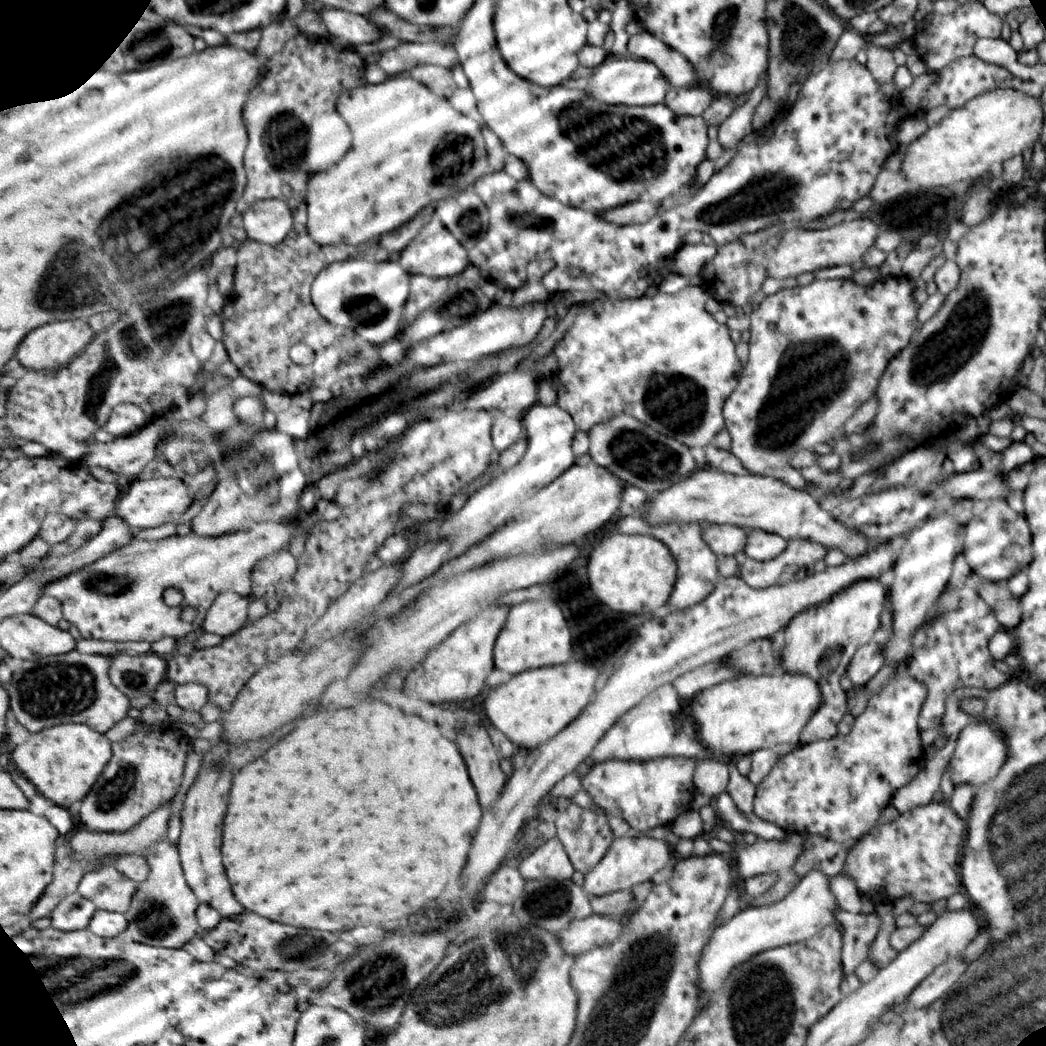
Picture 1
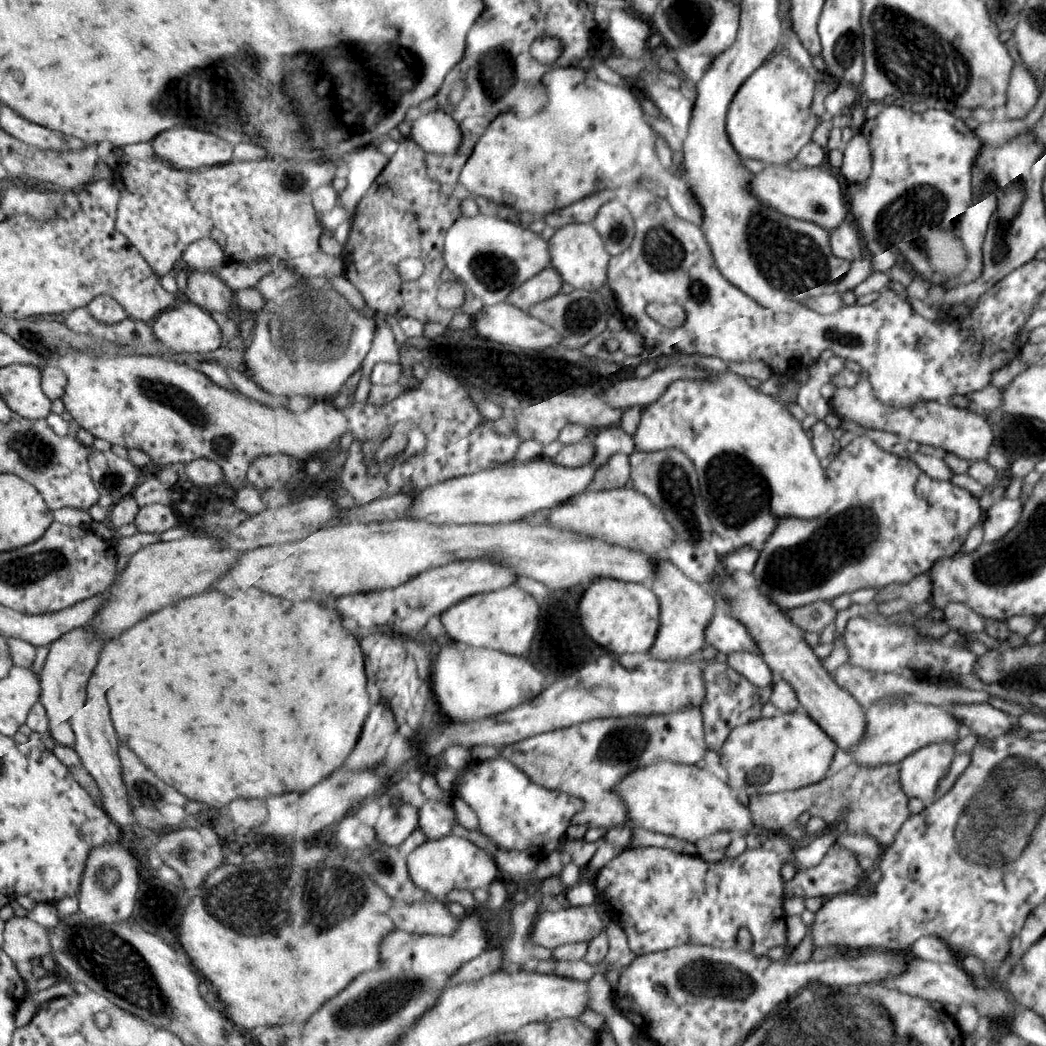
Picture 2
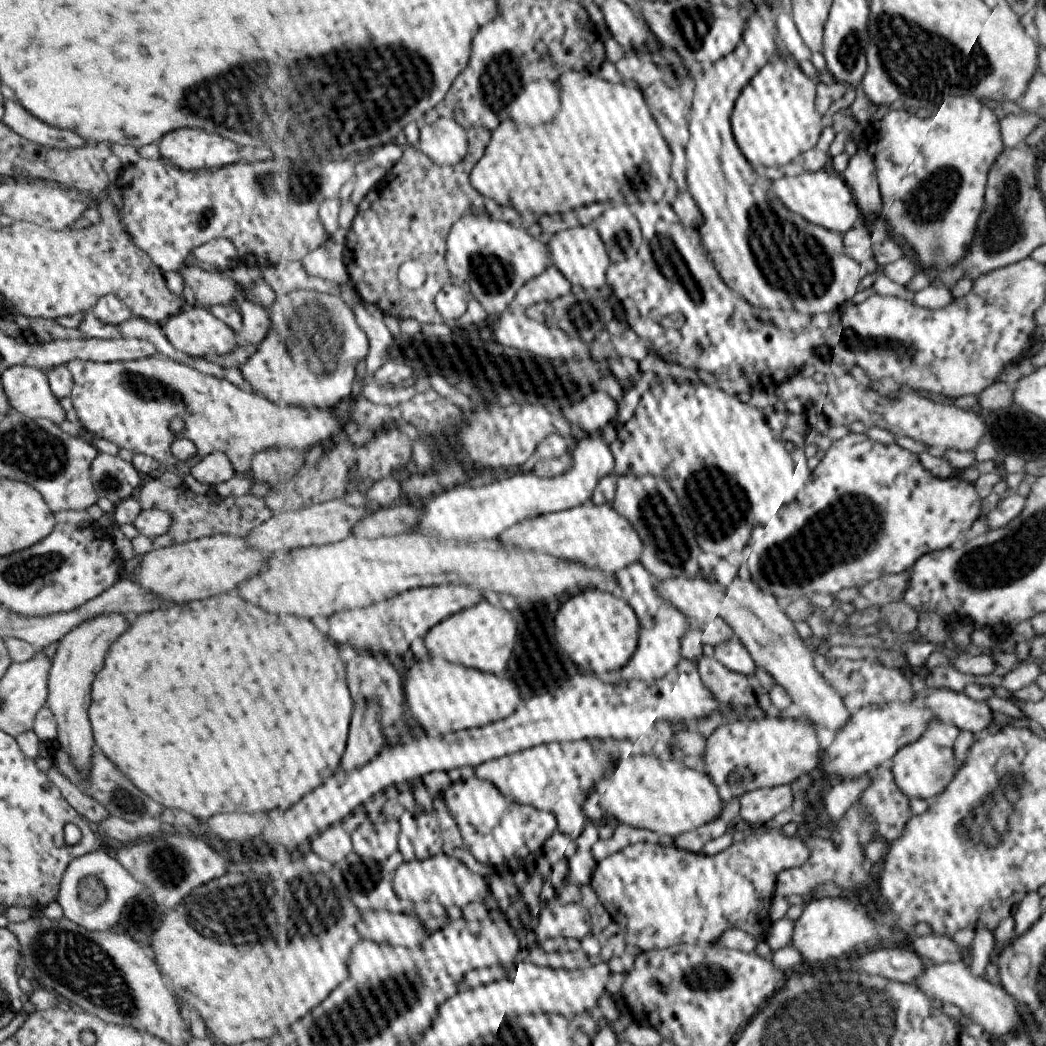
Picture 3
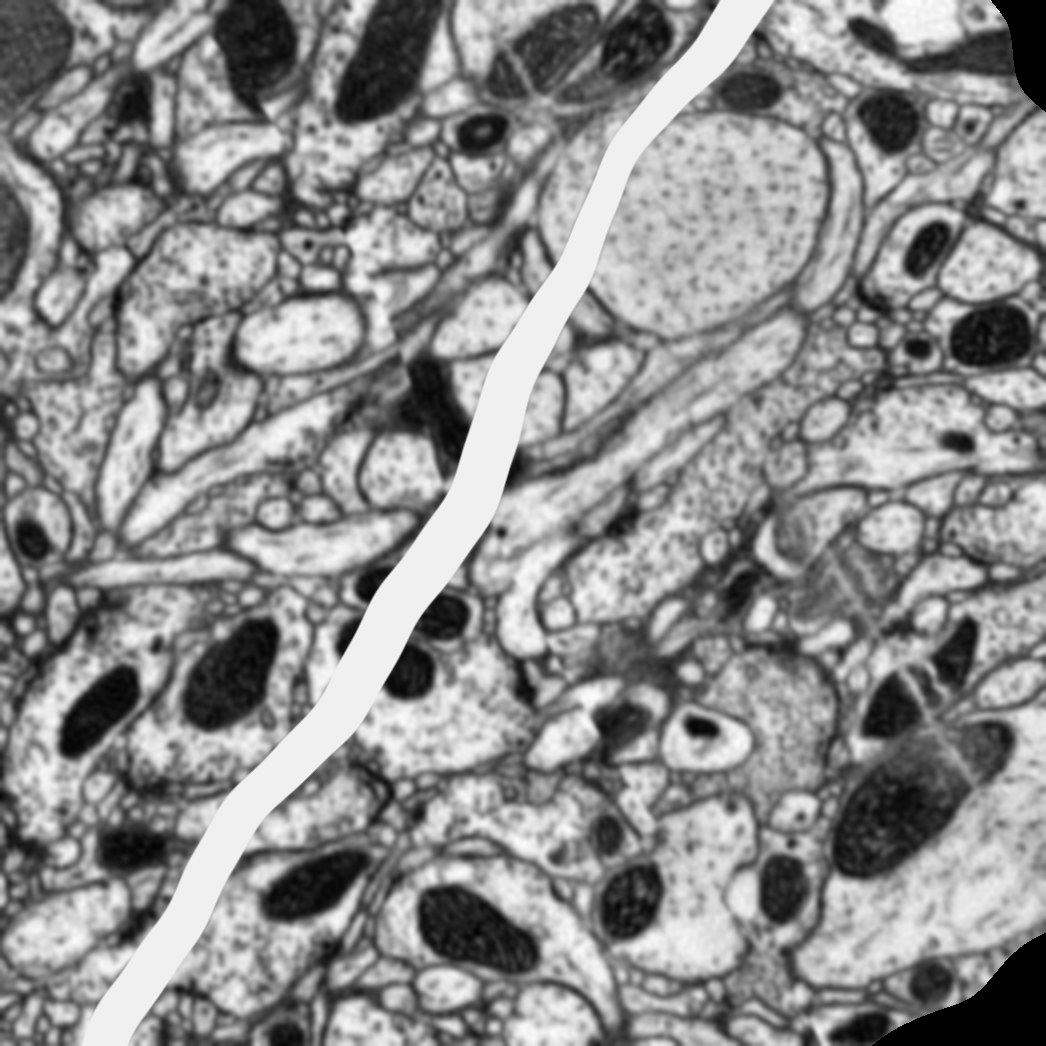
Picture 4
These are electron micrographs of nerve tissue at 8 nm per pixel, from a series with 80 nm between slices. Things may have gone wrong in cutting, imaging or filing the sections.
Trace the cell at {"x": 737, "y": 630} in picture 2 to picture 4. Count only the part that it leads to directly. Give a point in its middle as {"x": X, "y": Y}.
{"x": 316, "y": 509}

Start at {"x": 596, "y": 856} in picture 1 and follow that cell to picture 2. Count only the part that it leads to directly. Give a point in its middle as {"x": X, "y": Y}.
{"x": 437, "y": 819}

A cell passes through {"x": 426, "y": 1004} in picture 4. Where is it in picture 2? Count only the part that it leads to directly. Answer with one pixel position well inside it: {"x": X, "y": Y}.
{"x": 813, "y": 195}

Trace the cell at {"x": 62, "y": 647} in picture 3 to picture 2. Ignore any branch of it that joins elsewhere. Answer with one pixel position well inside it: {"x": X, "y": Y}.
{"x": 71, "y": 658}

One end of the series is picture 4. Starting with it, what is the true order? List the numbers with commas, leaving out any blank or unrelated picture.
4, 1, 3, 2

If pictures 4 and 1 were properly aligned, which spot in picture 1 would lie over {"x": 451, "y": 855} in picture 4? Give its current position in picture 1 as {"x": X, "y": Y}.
{"x": 629, "y": 214}

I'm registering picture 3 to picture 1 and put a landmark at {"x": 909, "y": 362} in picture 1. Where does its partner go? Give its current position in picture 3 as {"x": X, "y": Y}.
{"x": 943, "y": 562}

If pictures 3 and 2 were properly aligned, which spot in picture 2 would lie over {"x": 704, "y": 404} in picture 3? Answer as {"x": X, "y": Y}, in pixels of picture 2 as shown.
{"x": 720, "y": 388}

